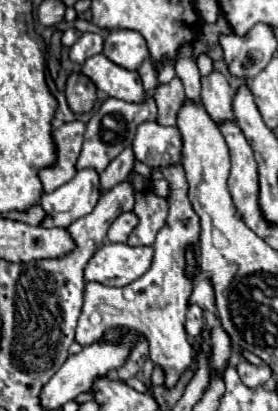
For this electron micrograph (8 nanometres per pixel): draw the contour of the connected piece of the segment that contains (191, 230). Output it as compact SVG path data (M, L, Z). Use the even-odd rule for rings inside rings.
M173 164L161 170L163 178L169 182L169 214L165 220L165 226L159 230L157 240L153 244L155 256L149 272L145 272L139 280L135 280L129 286L111 288L99 282L89 282L85 288L85 302L77 324L77 336L75 340L81 346L89 346L101 338L105 328L111 326L127 326L139 332L149 342L151 360L165 368L165 386L173 388L193 362L193 348L187 342L185 332L185 312L187 312L187 300L193 288L193 280L185 276L185 244L193 244L193 240L199 240L199 216L191 208L191 202L187 198L187 178L181 164Z

